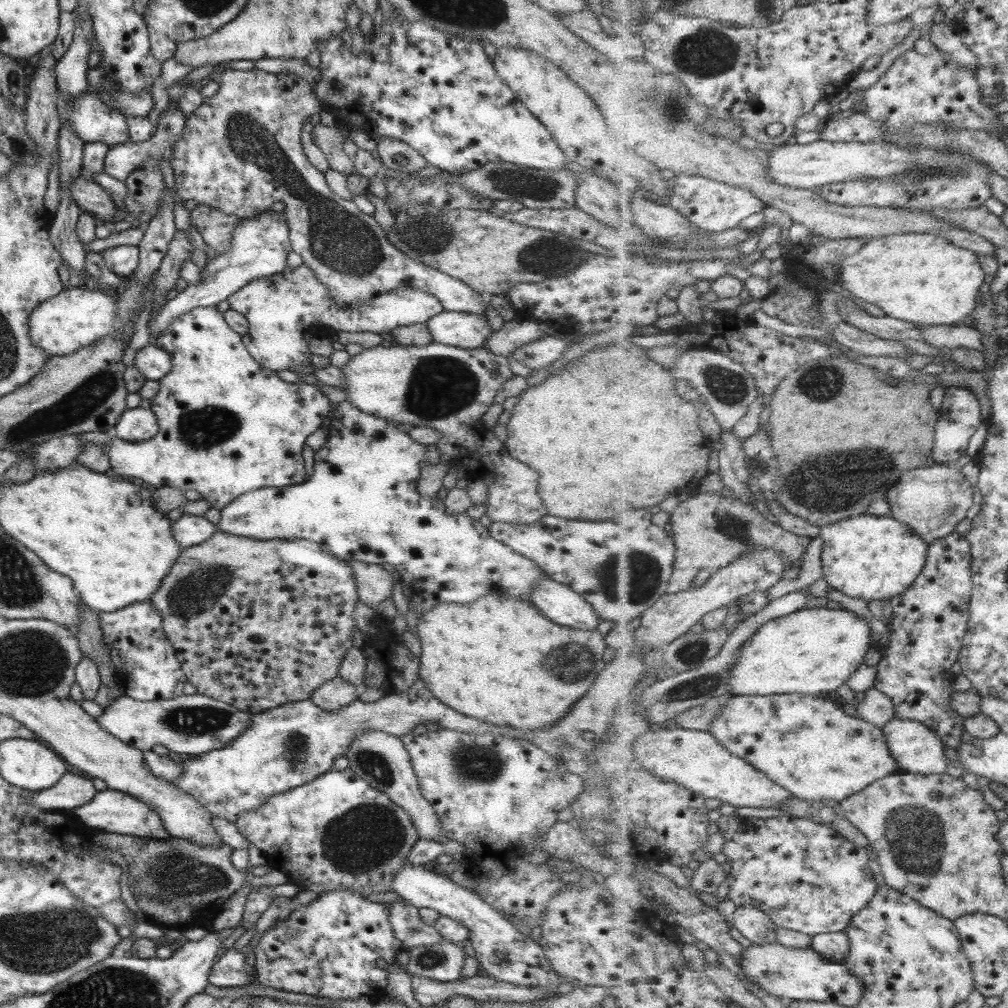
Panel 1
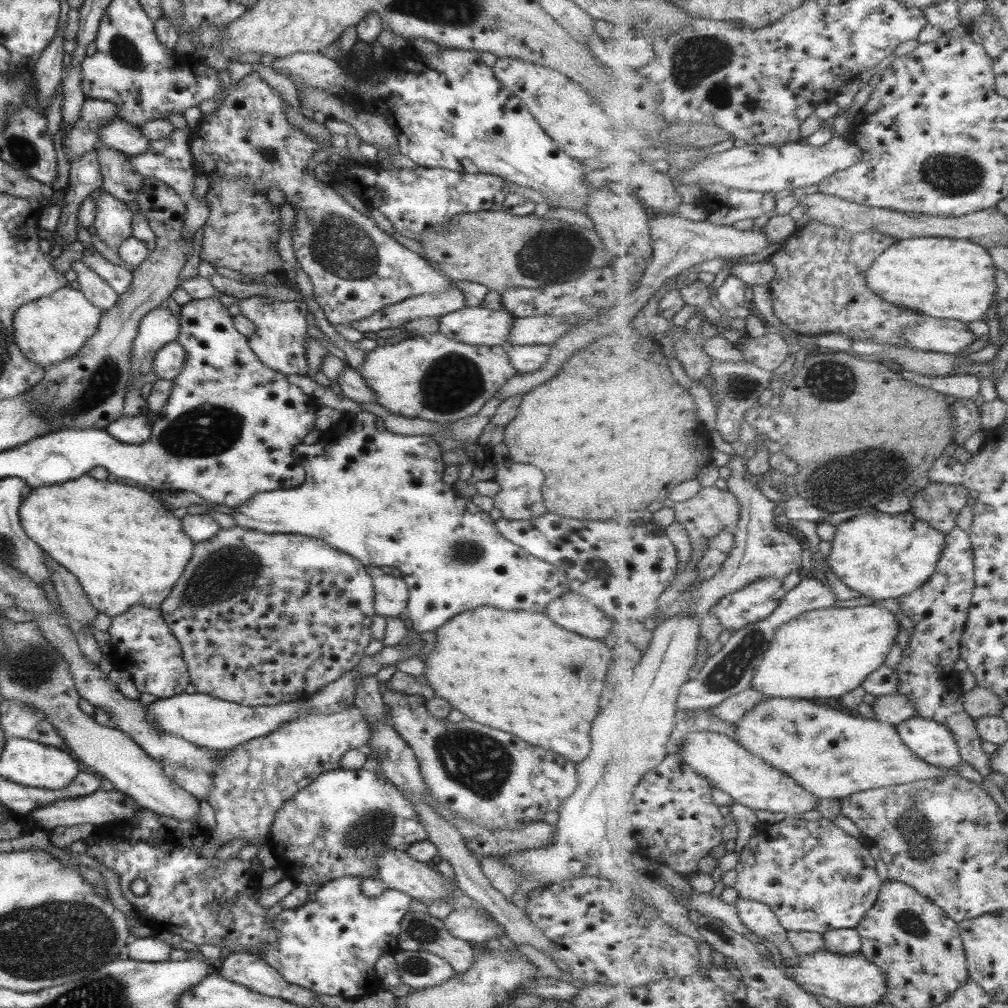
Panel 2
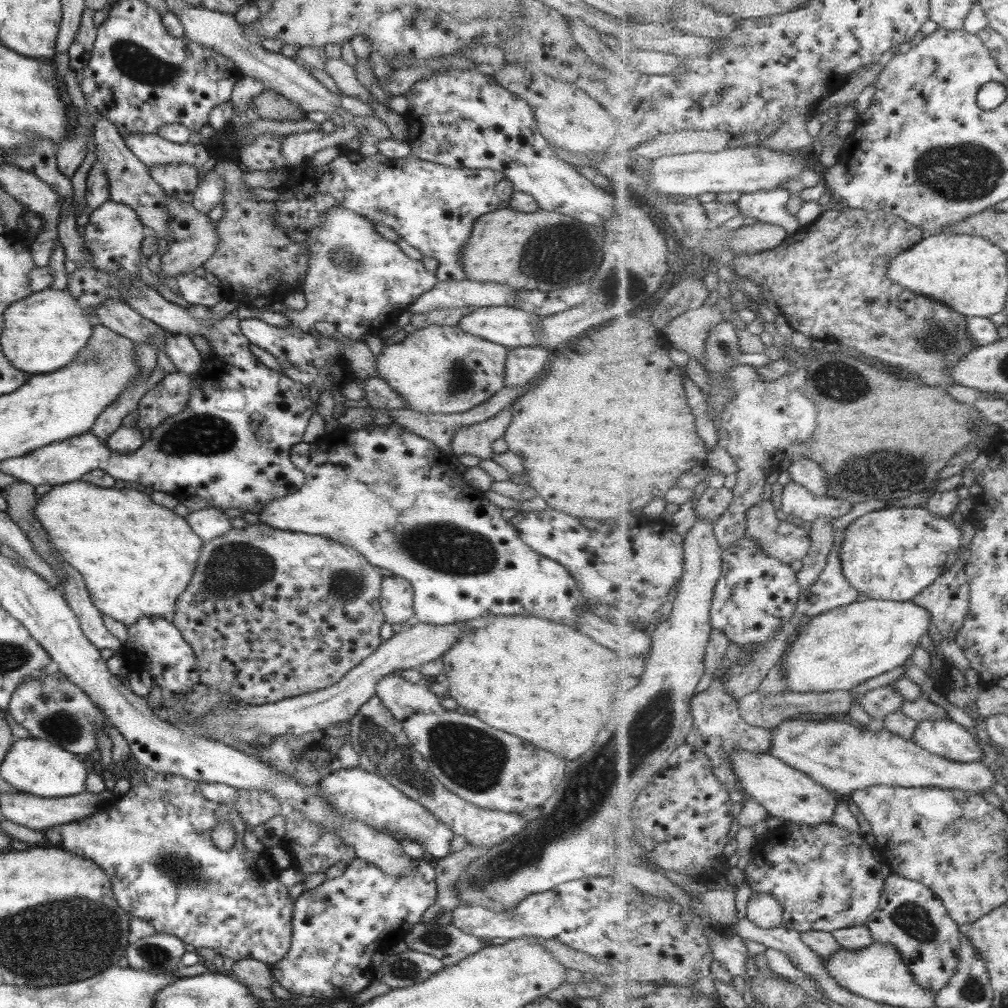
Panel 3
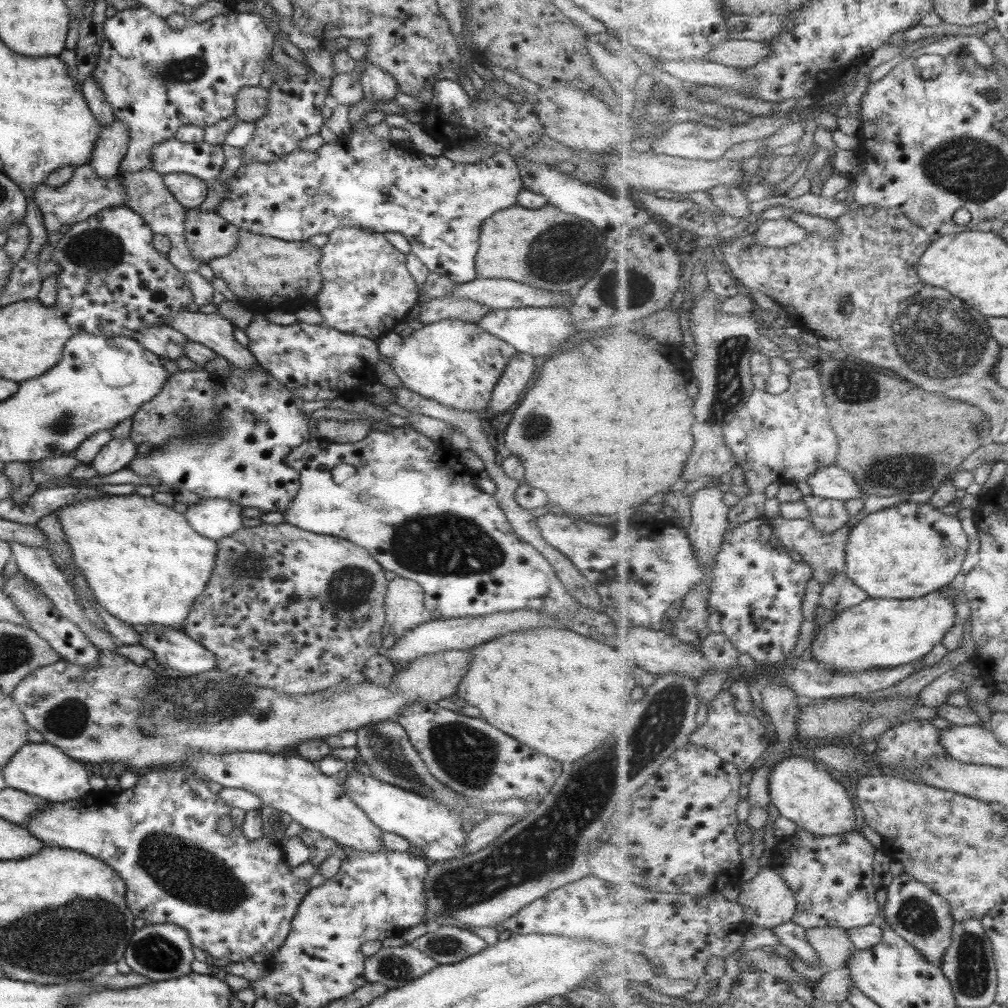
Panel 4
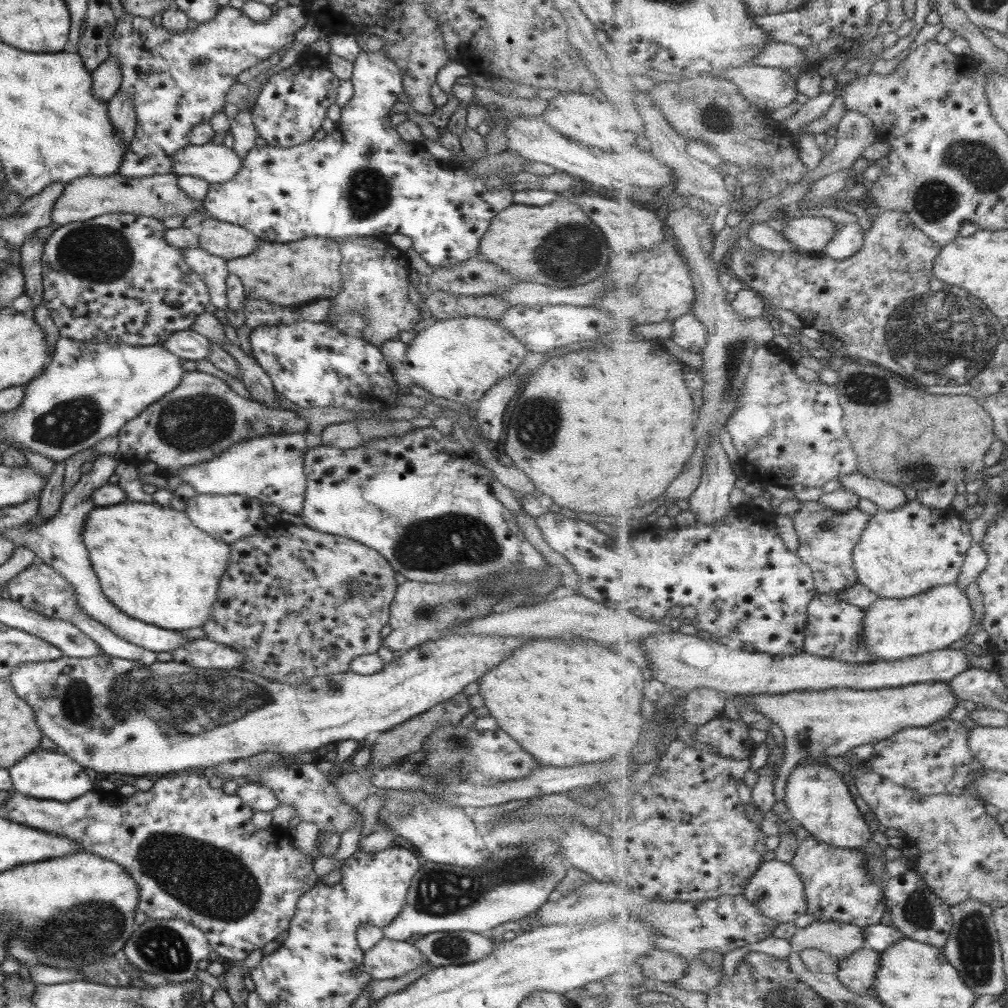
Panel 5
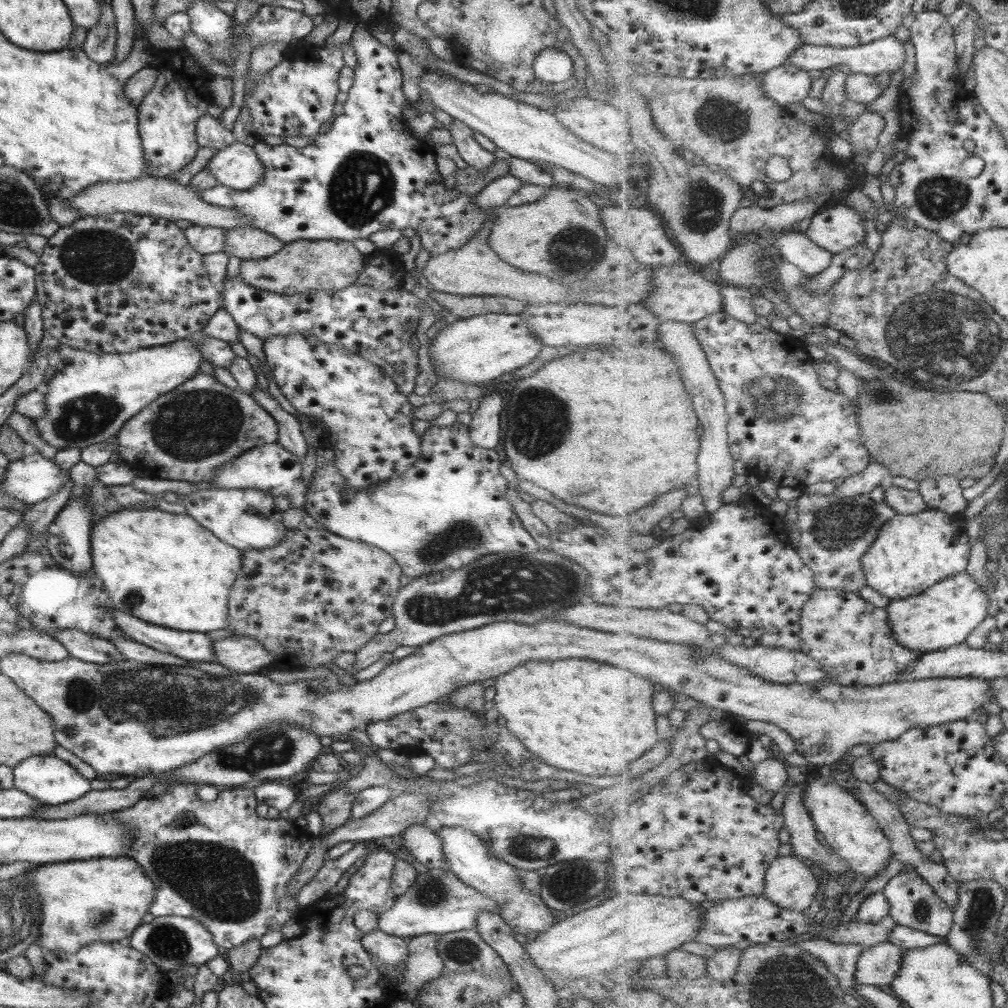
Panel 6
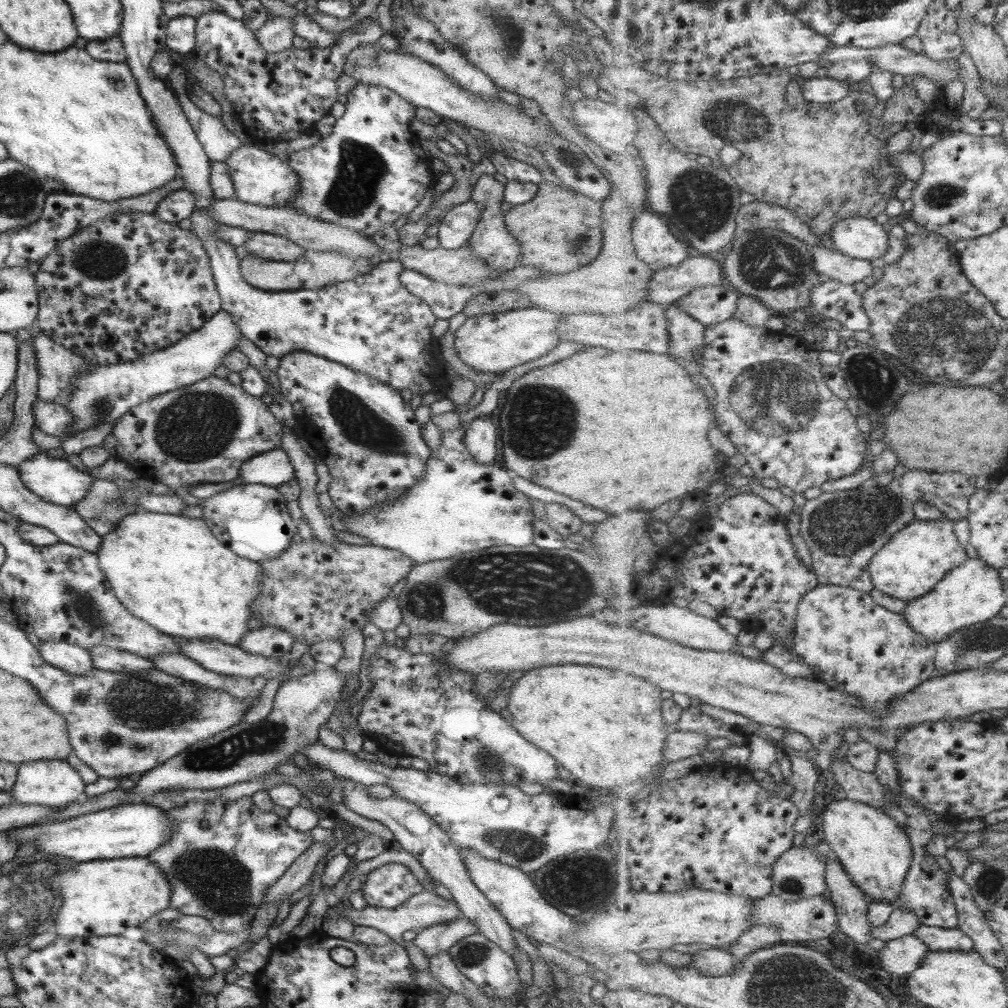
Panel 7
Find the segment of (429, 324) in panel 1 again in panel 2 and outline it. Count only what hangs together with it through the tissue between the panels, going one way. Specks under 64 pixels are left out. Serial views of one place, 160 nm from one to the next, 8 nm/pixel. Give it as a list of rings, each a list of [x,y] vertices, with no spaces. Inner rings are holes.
[[[463,306],[438,317],[438,333],[473,346],[504,346],[513,318],[505,310]]]

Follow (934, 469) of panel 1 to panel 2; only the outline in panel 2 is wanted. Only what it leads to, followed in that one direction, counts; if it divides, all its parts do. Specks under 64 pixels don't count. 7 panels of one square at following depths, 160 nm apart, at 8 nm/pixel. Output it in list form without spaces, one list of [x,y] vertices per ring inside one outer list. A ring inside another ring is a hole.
[[[925,481],[913,497],[909,510],[939,532],[948,533],[957,526],[955,520],[969,502],[969,491],[963,485]]]

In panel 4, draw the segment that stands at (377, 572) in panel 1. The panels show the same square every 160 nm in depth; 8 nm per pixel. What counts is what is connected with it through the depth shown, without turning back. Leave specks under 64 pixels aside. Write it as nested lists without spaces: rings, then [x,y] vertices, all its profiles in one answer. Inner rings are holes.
[[[397,576],[387,581],[383,608],[384,620],[393,630],[396,640],[419,624],[433,620],[424,607],[421,587],[412,580]]]

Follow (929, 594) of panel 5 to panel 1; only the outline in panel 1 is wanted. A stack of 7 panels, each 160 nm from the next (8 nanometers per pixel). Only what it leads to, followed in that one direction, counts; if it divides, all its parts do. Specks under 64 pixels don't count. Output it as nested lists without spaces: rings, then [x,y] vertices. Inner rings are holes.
[[[817,603],[761,626],[759,632],[752,636],[749,642],[743,644],[743,654],[739,654],[739,660],[737,664],[733,664],[733,670],[730,672],[729,690],[730,693],[737,695],[755,696],[781,694],[821,696],[823,693],[836,692],[849,684],[852,674],[865,664],[865,656],[869,649],[876,647],[876,643],[871,640],[871,626],[863,618],[844,608],[827,609]]]

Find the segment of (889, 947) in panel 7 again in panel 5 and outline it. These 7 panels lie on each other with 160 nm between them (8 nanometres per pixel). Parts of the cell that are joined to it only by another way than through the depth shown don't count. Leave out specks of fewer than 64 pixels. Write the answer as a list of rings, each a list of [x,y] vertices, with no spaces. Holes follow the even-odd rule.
[[[865,946],[842,960],[836,975],[847,988],[863,994],[875,982],[880,958],[881,952]]]

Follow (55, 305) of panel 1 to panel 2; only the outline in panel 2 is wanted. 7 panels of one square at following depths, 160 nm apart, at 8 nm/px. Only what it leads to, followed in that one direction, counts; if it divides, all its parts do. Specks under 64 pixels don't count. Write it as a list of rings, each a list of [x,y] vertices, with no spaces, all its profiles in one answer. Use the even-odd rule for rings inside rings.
[[[70,285],[17,308],[13,313],[14,343],[26,359],[45,368],[79,350],[93,336],[101,315],[101,309],[93,306],[75,285]]]

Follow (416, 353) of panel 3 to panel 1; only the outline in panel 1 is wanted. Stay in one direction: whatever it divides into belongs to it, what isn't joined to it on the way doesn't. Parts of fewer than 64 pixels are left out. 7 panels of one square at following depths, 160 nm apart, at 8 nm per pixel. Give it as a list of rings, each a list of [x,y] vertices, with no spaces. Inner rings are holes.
[[[436,342],[419,347],[399,345],[381,348],[377,345],[350,356],[340,368],[343,375],[340,389],[347,395],[346,401],[365,414],[392,423],[426,427],[437,431],[440,437],[433,445],[439,454],[448,458],[449,462],[459,462],[465,469],[465,476],[469,481],[480,480],[486,486],[484,515],[491,522],[529,524],[546,514],[546,508],[543,508],[543,503],[535,490],[537,474],[523,466],[521,462],[511,460],[504,443],[481,421],[481,416],[493,403],[499,387],[513,376],[508,362],[509,358],[495,356],[482,347],[465,350]]]

